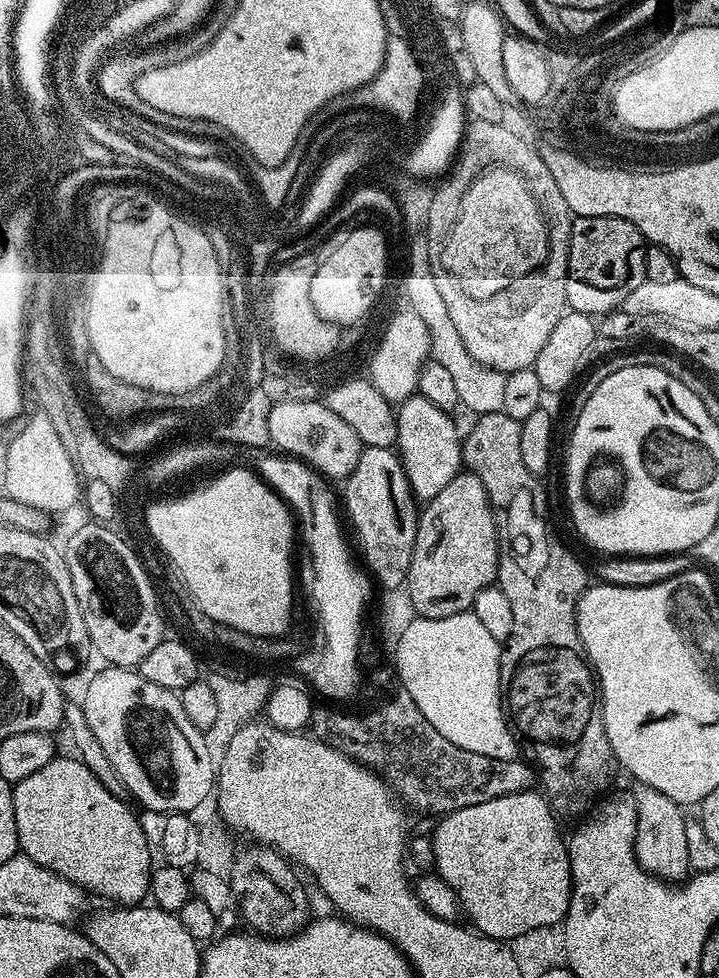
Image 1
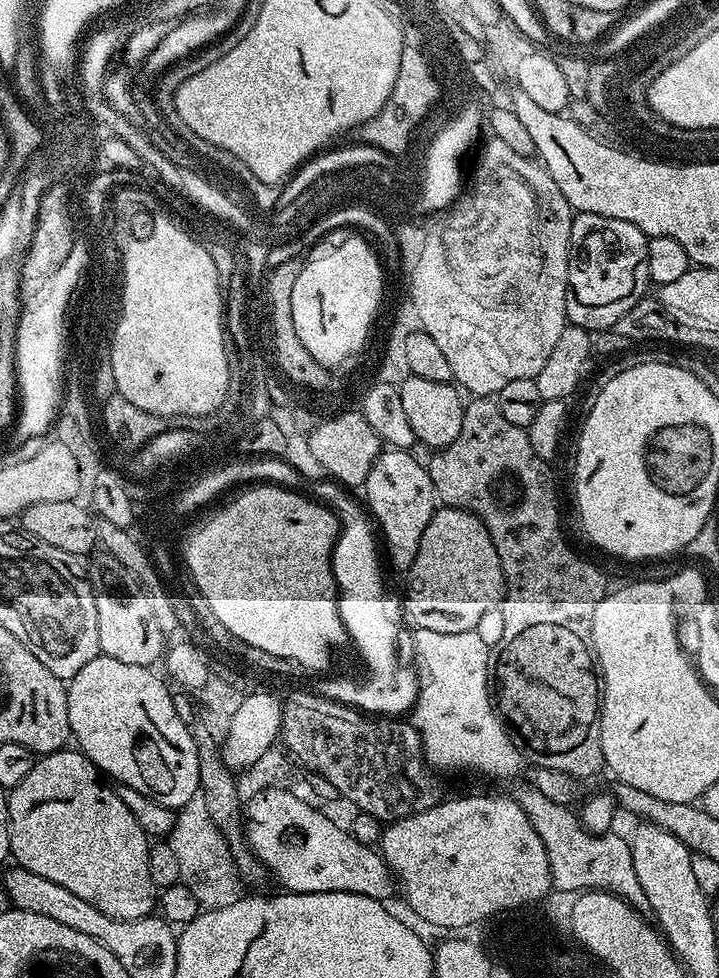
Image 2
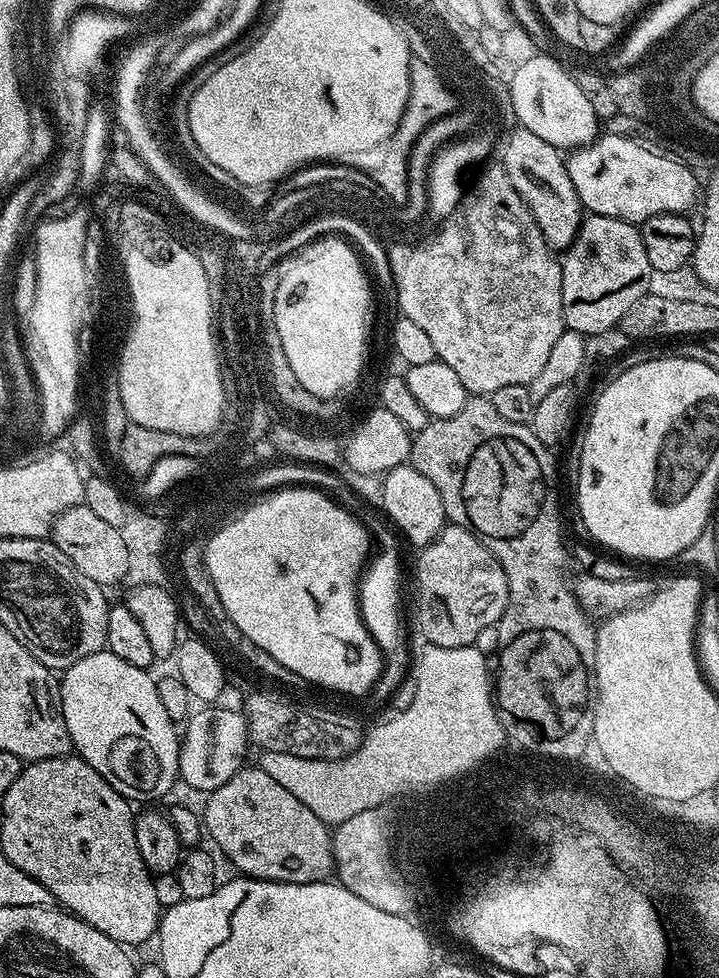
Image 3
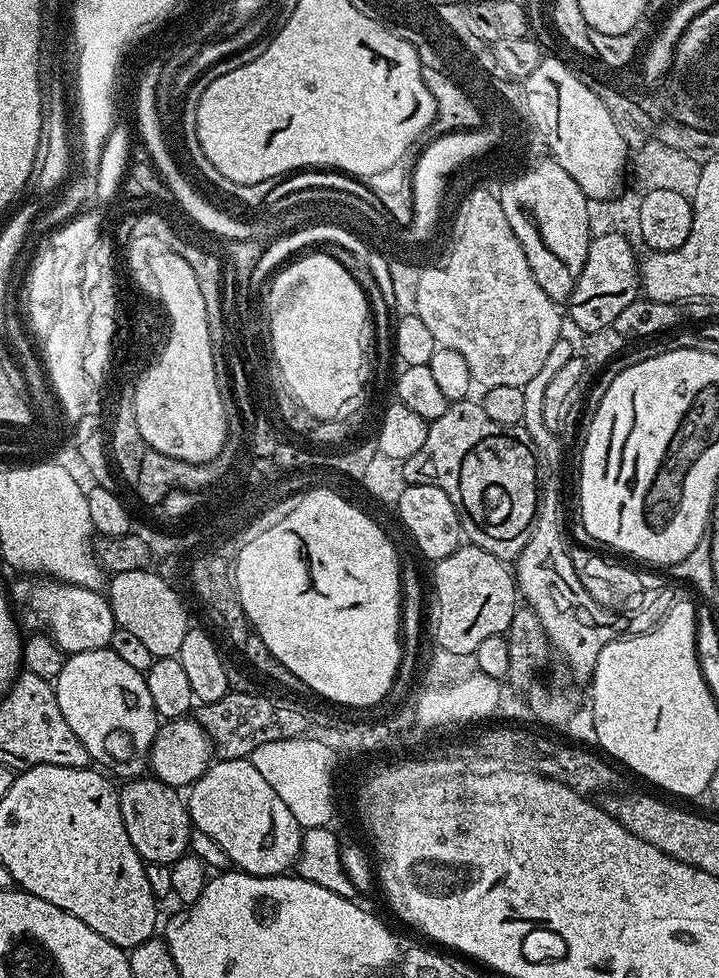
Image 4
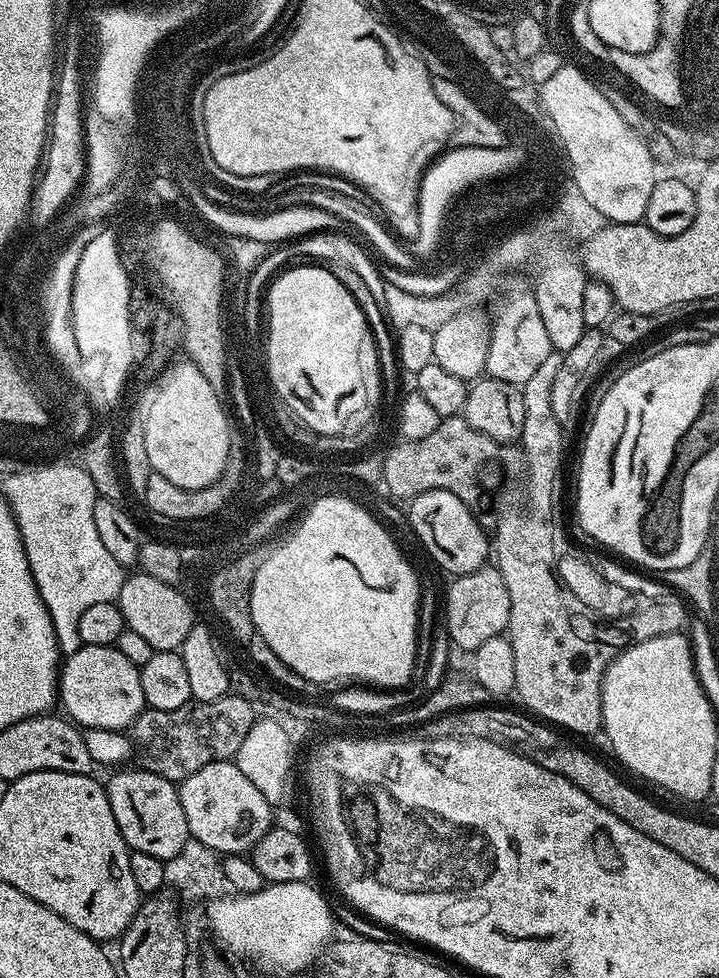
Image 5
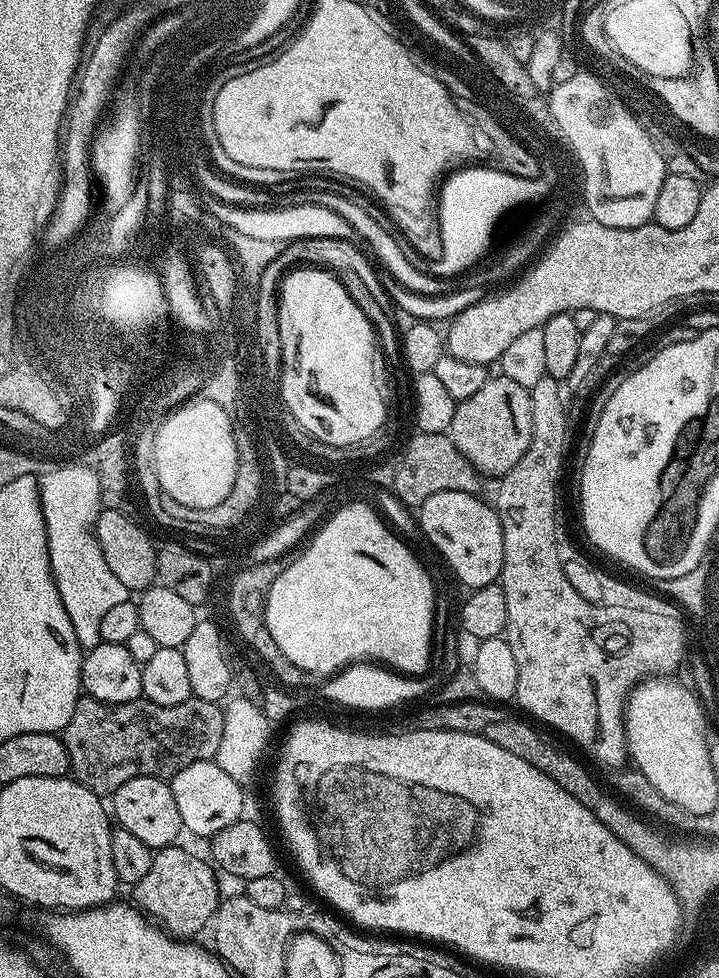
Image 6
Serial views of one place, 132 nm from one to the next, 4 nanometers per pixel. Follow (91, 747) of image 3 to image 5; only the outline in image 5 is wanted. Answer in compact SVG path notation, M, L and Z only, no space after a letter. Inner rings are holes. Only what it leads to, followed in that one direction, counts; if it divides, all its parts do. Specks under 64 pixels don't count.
M83 645L63 661L58 672L58 700L67 719L81 729L101 728L111 732L131 729L146 705L140 670L114 646Z

